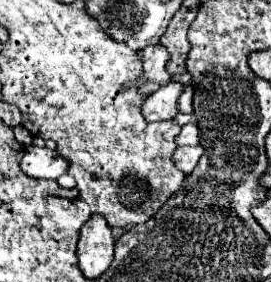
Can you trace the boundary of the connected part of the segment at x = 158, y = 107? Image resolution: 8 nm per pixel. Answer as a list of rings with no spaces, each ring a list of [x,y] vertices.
[[[170,81],[168,85],[162,85],[154,95],[144,101],[142,113],[146,121],[166,121],[174,119],[178,115],[178,97],[182,93],[182,85]]]

